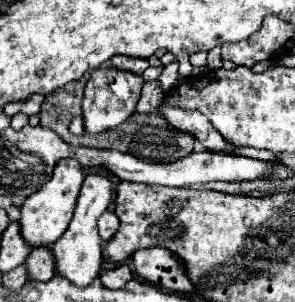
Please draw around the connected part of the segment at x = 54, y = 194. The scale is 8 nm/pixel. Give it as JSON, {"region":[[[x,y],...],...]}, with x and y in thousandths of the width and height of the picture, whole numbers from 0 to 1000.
{"region":[[[214,523],[207,536],[193,536],[173,596],[112,649],[98,649],[78,682],[71,682],[71,781],[105,808],[105,815],[166,815],[186,795],[207,788],[207,775],[227,762],[241,715],[247,715],[247,689],[268,649],[268,623],[275,603],[288,589],[288,570],[268,543],[268,530],[254,523]]]}

